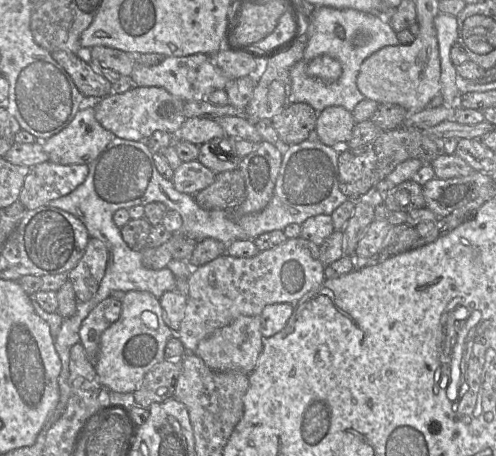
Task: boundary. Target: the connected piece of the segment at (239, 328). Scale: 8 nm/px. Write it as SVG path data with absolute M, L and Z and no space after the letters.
M240 316L199 342L194 354L213 371L238 371L249 375L257 365L263 350L260 316Z

